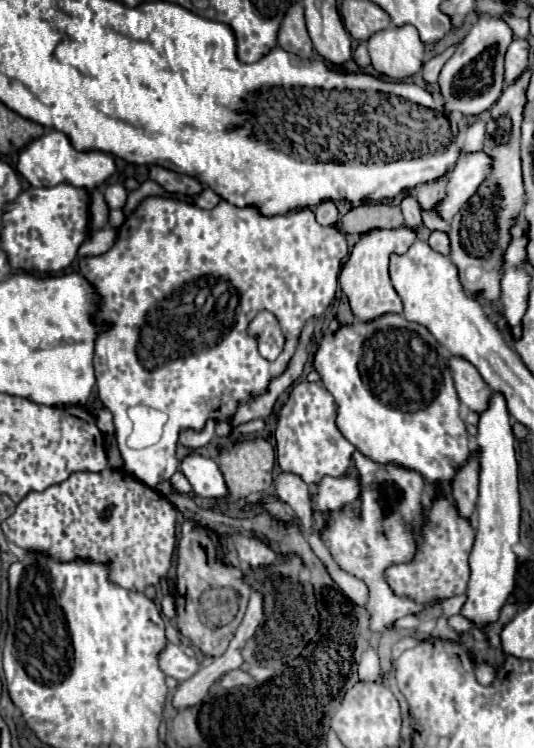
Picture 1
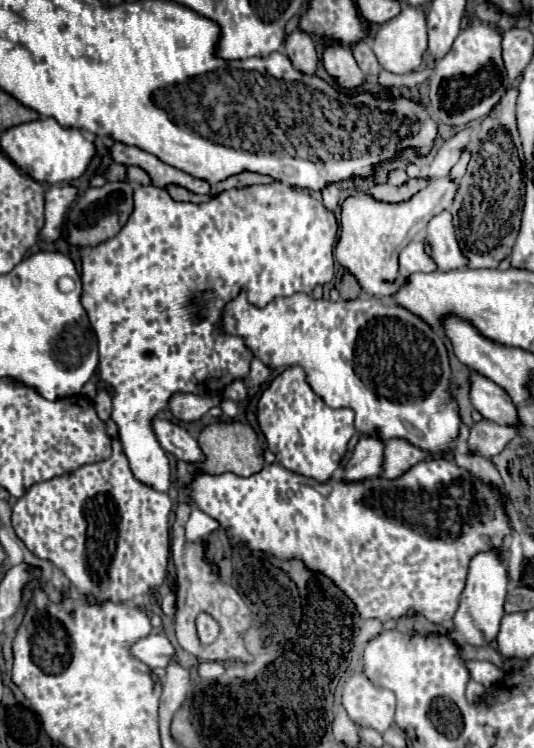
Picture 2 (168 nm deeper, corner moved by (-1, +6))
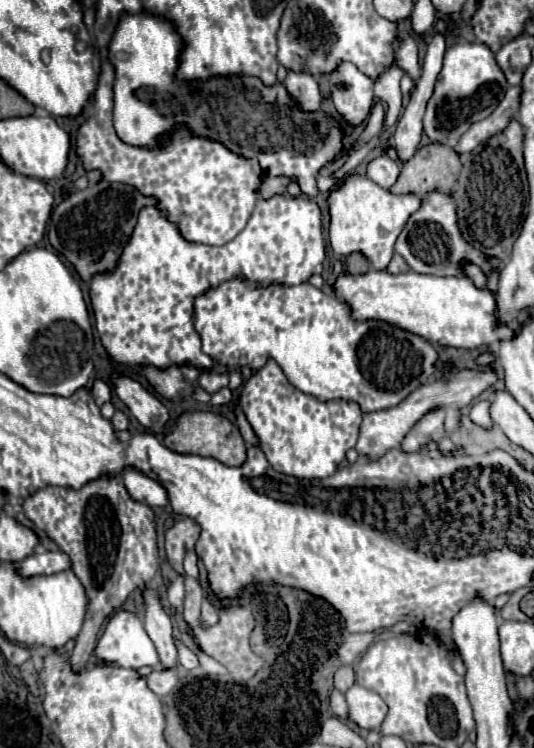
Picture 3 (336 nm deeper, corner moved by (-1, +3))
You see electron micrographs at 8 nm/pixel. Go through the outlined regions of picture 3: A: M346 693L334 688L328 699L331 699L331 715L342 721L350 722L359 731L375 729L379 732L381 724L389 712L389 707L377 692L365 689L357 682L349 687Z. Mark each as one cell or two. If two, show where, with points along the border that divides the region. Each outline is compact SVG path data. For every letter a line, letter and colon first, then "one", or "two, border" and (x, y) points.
A: two, border (344, 694), (347, 708), (350, 721)

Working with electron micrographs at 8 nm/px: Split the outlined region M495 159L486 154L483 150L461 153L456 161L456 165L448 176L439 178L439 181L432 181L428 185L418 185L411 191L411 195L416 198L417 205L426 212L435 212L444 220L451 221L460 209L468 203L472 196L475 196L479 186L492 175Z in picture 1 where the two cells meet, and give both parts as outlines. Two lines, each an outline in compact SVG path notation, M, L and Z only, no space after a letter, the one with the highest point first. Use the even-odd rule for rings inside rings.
M483 150L461 153L446 185L446 199L435 210L438 216L451 221L460 209L475 196L479 186L492 175L495 159Z
M448 176L439 178L439 181L432 181L428 185L418 185L411 191L411 195L416 198L417 205L426 212L435 212L439 203L446 199L446 185Z

